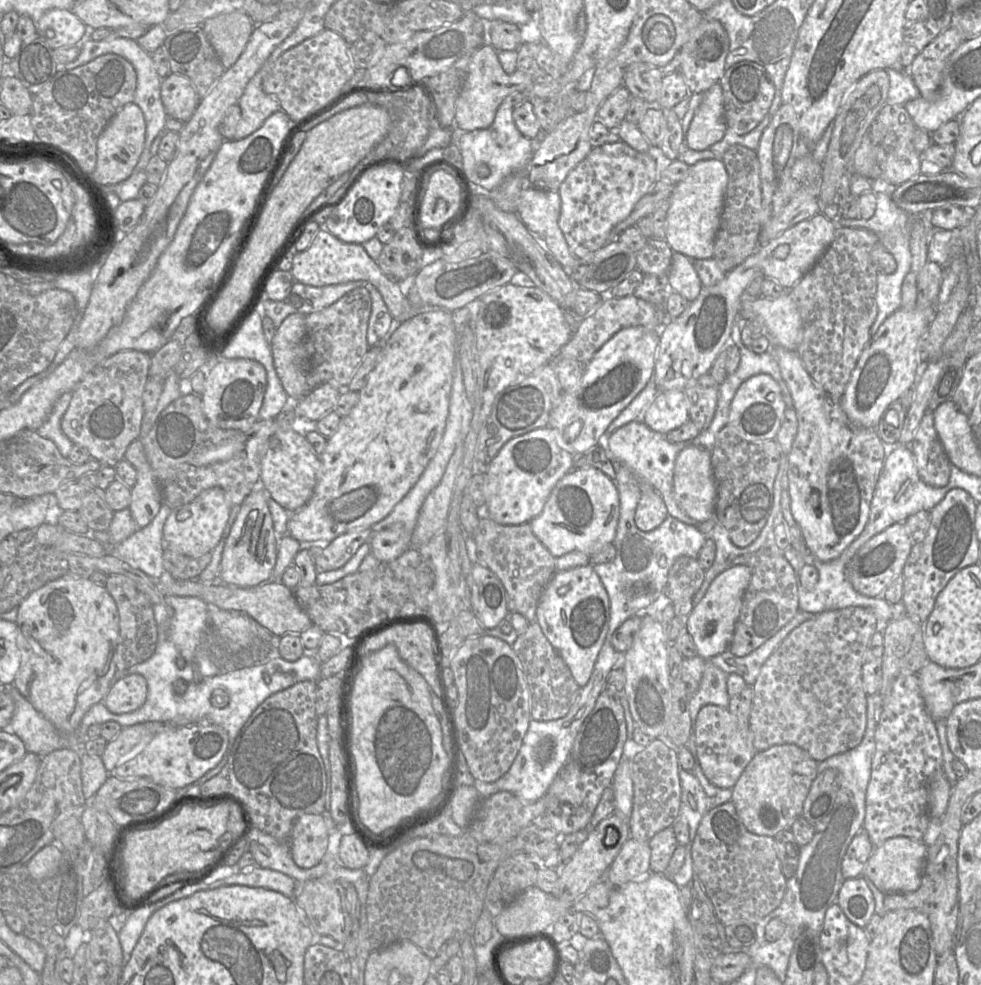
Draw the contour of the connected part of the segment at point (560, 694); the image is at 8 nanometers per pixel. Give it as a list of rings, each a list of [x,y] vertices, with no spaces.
[[[536,621],[530,623],[511,646],[521,662],[531,691],[531,719],[549,721],[564,717],[579,694],[580,686],[560,654],[543,634],[539,624]]]

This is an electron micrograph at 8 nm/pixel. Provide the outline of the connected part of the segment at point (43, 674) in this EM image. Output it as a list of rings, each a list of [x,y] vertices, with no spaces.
[[[66,575],[47,583],[24,599],[18,606],[16,623],[29,643],[29,650],[26,650],[25,654],[22,656],[22,666],[11,687],[15,687],[58,731],[63,734],[73,734],[79,727],[87,711],[94,704],[103,702],[108,690],[115,682],[117,667],[114,663],[114,654],[119,637],[119,612],[115,600],[105,586],[96,584],[86,577]]]

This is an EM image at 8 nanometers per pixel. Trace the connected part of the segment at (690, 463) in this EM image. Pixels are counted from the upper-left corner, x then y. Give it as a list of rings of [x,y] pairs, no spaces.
[[[690,446],[678,454],[674,465],[673,495],[680,509],[696,522],[702,523],[714,517],[717,487],[709,450],[701,446]]]

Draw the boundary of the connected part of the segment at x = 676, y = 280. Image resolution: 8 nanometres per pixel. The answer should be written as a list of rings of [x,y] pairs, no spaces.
[[[678,252],[672,254],[667,277],[670,291],[679,293],[689,302],[697,298],[703,287],[692,260]]]

